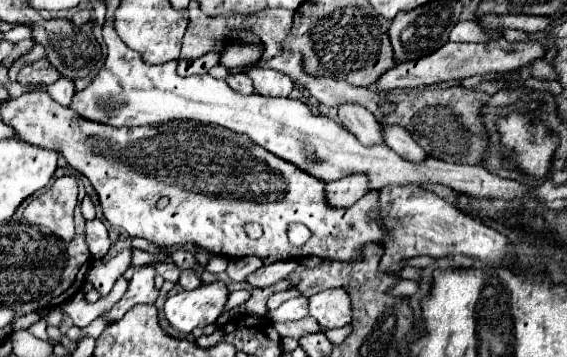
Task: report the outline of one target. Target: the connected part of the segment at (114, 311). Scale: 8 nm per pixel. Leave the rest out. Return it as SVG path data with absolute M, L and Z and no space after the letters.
M141 266L133 274L133 278L129 280L129 286L127 286L127 292L123 294L123 298L111 310L107 310L103 314L107 324L113 324L119 318L123 318L123 314L135 304L153 304L159 296L159 292L155 290L153 278L155 278L155 268L153 266Z

